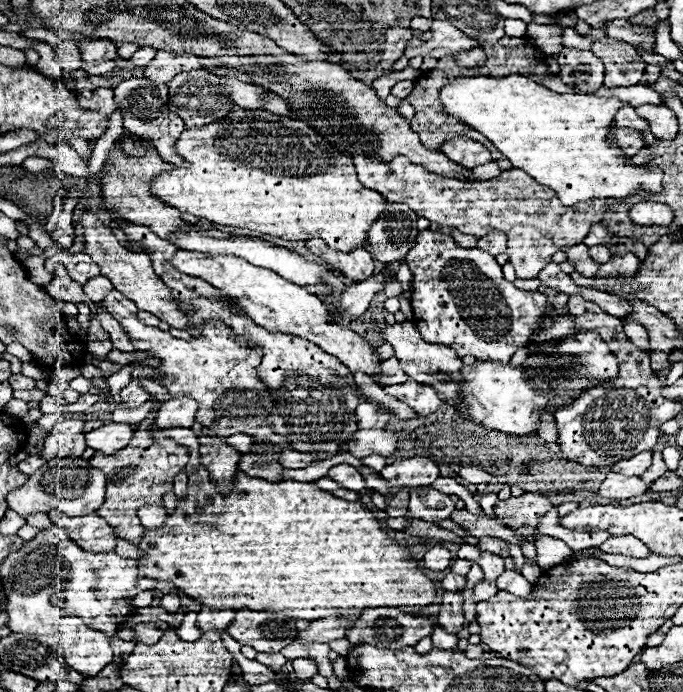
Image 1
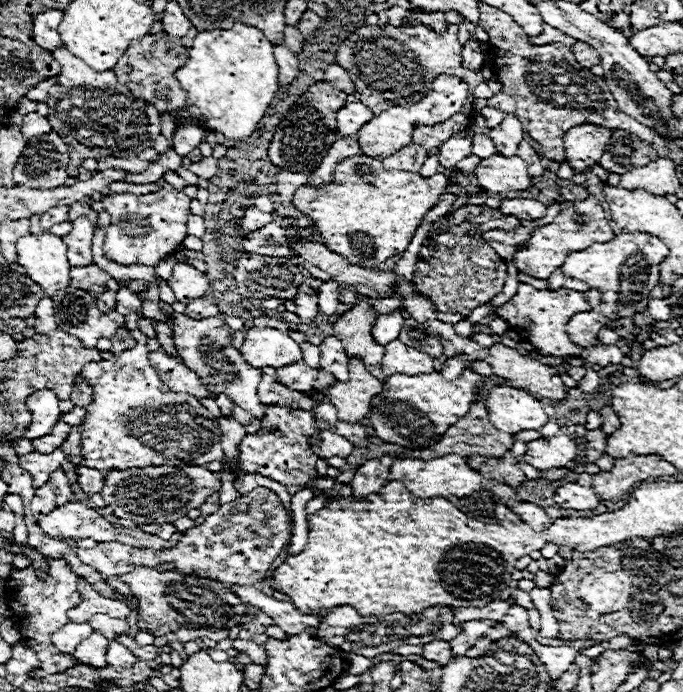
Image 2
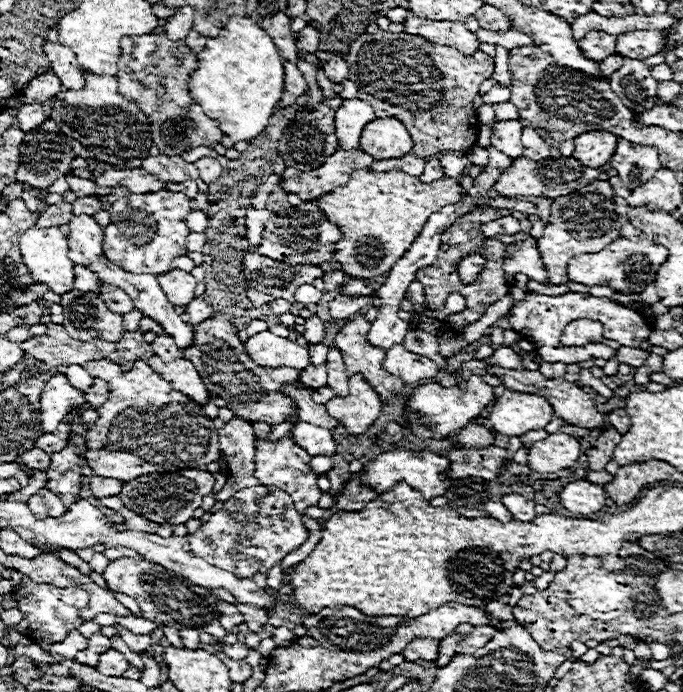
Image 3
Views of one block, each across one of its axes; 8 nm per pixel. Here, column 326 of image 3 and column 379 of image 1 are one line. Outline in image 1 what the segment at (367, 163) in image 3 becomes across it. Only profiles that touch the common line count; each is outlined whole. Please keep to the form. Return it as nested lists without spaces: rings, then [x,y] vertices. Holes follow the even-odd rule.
[[[358,156],[356,170],[366,188],[380,192],[388,202],[408,204],[418,216],[440,224],[440,232],[444,234],[450,234],[448,228],[458,228],[462,234],[472,234],[476,238],[494,230],[506,232],[506,254],[510,256],[510,264],[516,268],[518,278],[536,278],[558,250],[580,244],[590,226],[602,220],[606,206],[606,200],[590,200],[582,206],[564,206],[556,192],[536,184],[536,180],[518,168],[476,184],[436,176],[420,164],[410,164],[404,156],[396,156],[390,162]]]

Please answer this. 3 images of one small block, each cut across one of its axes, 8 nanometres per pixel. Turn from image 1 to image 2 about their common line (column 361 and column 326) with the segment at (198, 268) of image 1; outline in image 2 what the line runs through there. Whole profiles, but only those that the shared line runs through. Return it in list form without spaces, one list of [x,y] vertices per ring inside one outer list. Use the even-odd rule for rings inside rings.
[[[326,336],[320,348],[320,366],[334,374],[336,380],[348,380],[348,356],[344,344],[336,336]]]

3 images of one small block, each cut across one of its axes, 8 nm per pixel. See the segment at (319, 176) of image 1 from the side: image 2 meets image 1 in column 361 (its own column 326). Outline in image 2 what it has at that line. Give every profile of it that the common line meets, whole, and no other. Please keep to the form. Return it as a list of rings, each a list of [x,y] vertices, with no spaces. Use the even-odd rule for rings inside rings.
[[[360,154],[340,160],[332,182],[322,186],[302,184],[294,192],[292,206],[316,224],[330,252],[348,258],[352,264],[376,268],[380,262],[406,250],[420,218],[438,202],[446,188],[448,178],[442,174],[424,178],[418,172],[386,170],[382,160]]]

